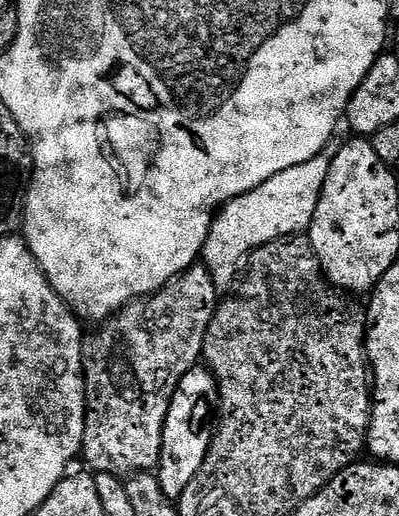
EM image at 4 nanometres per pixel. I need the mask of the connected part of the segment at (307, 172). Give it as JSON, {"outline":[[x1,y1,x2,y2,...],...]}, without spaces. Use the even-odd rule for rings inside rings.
{"outline":[[331,139,315,157,308,159,308,163,290,165,288,171,274,173,272,179,260,183,260,187,249,189,244,195,232,198,213,214,208,239,202,245,201,260,219,291,226,291,230,284,233,286,239,280,240,270,254,250,309,230,324,191,324,179,328,179,328,167,332,167,338,146,339,142]]}

